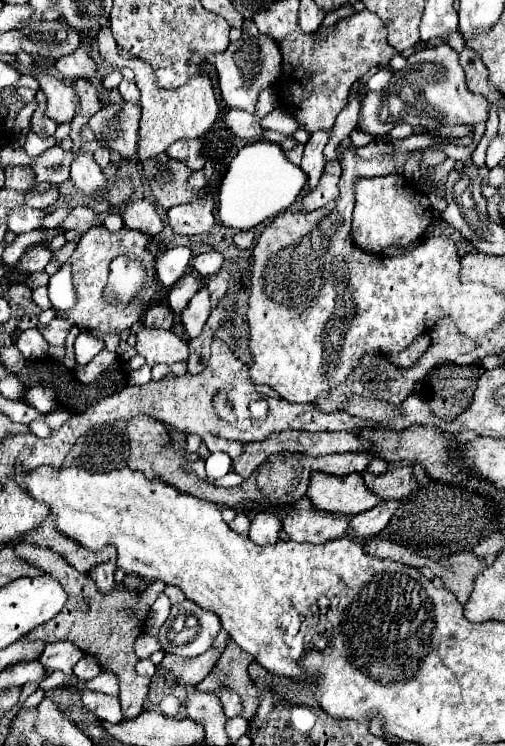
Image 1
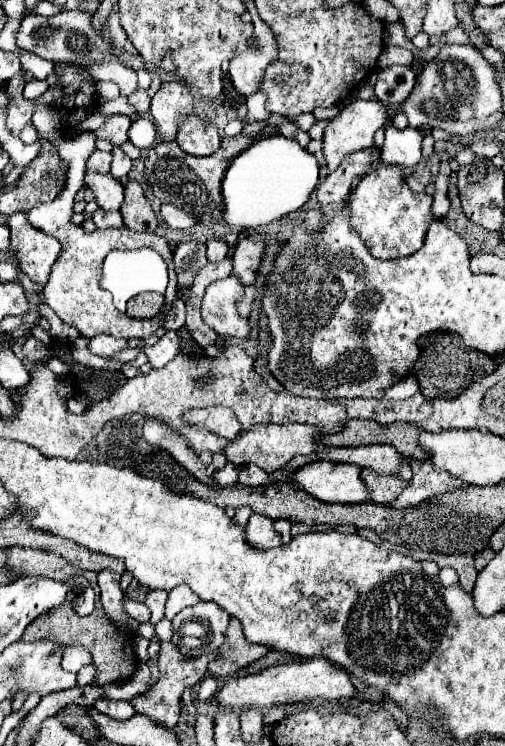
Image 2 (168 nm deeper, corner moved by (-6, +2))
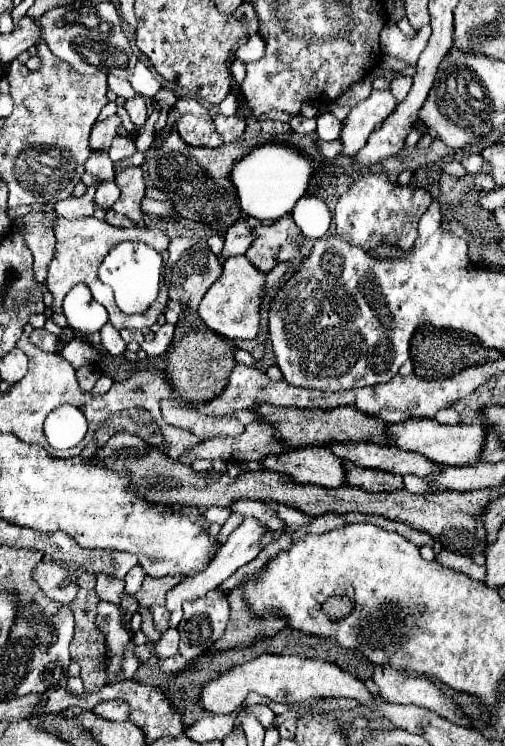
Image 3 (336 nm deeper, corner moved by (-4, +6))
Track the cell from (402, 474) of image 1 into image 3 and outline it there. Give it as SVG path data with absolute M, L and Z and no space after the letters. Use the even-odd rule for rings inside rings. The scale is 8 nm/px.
M343 462L345 470L345 484L365 488L369 492L389 492L403 488L403 476L389 474L385 470L373 470L373 468L361 468L353 462Z

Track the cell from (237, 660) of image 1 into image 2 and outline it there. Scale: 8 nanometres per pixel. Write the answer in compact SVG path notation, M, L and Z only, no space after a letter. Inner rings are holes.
M231 618L227 634L225 634L225 642L219 648L219 656L209 664L209 672L213 676L233 676L241 668L265 656L267 650L269 650L267 646L247 642L239 620Z

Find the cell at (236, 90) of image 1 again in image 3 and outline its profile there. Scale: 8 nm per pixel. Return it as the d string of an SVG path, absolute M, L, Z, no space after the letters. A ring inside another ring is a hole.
M251 34L235 52L235 58L239 58L241 62L249 64L253 60L259 60L265 54L265 44L263 38L259 34Z

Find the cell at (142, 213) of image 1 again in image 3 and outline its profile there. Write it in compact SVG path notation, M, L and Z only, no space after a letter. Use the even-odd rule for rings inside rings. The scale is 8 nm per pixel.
M129 166L125 170L117 170L115 184L121 190L121 198L113 204L113 210L119 214L125 214L129 220L141 224L143 212L141 212L139 204L145 196L145 182L143 182L141 168Z

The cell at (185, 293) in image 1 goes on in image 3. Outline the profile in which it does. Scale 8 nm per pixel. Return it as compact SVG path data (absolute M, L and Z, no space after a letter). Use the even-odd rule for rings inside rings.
M245 218L233 224L225 234L227 234L227 242L223 248L223 258L245 254L247 248L253 244L253 228L247 224Z

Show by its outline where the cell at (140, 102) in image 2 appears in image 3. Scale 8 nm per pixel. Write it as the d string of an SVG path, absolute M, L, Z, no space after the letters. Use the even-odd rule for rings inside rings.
M135 96L131 100L125 102L125 110L129 112L129 118L131 122L137 126L137 128L143 128L145 126L145 120L147 120L147 106L145 106L145 100L141 96Z

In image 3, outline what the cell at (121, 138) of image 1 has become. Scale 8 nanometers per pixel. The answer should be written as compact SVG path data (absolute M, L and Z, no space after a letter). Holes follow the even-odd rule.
M117 114L95 122L89 136L89 148L95 152L107 152L111 148L113 138L117 136L119 126L121 126L121 118Z

